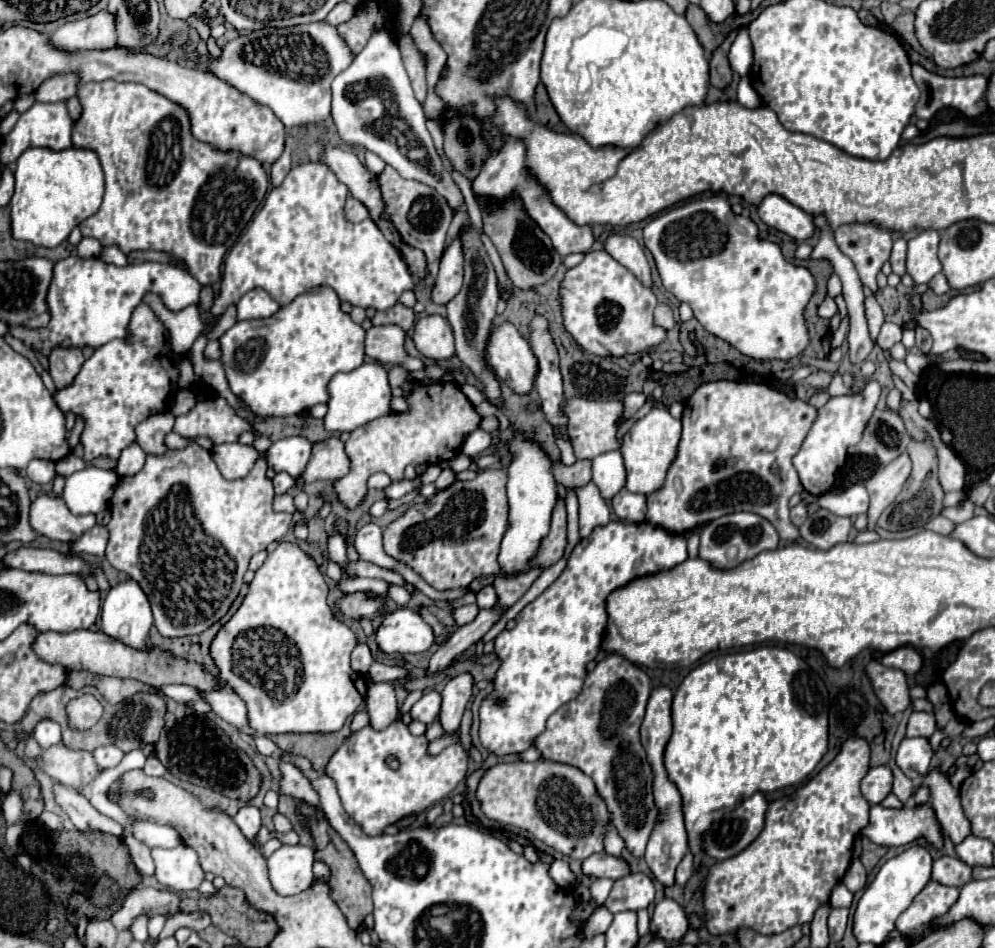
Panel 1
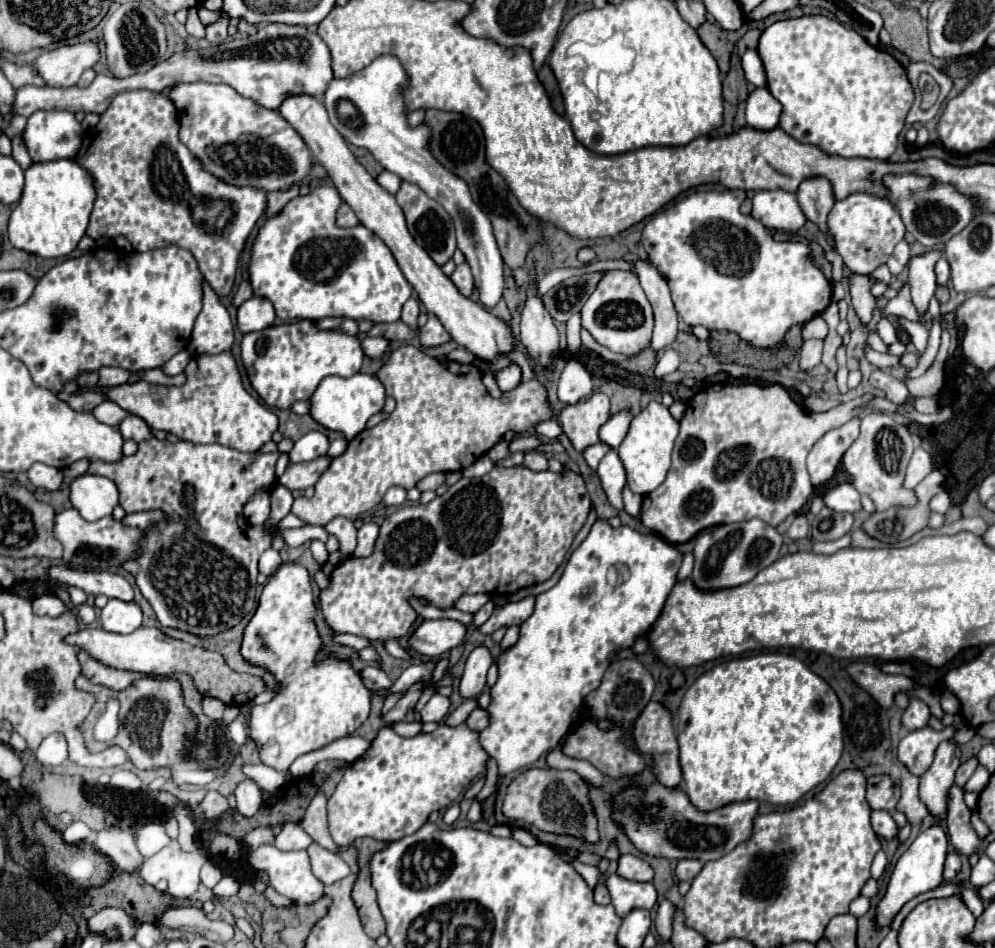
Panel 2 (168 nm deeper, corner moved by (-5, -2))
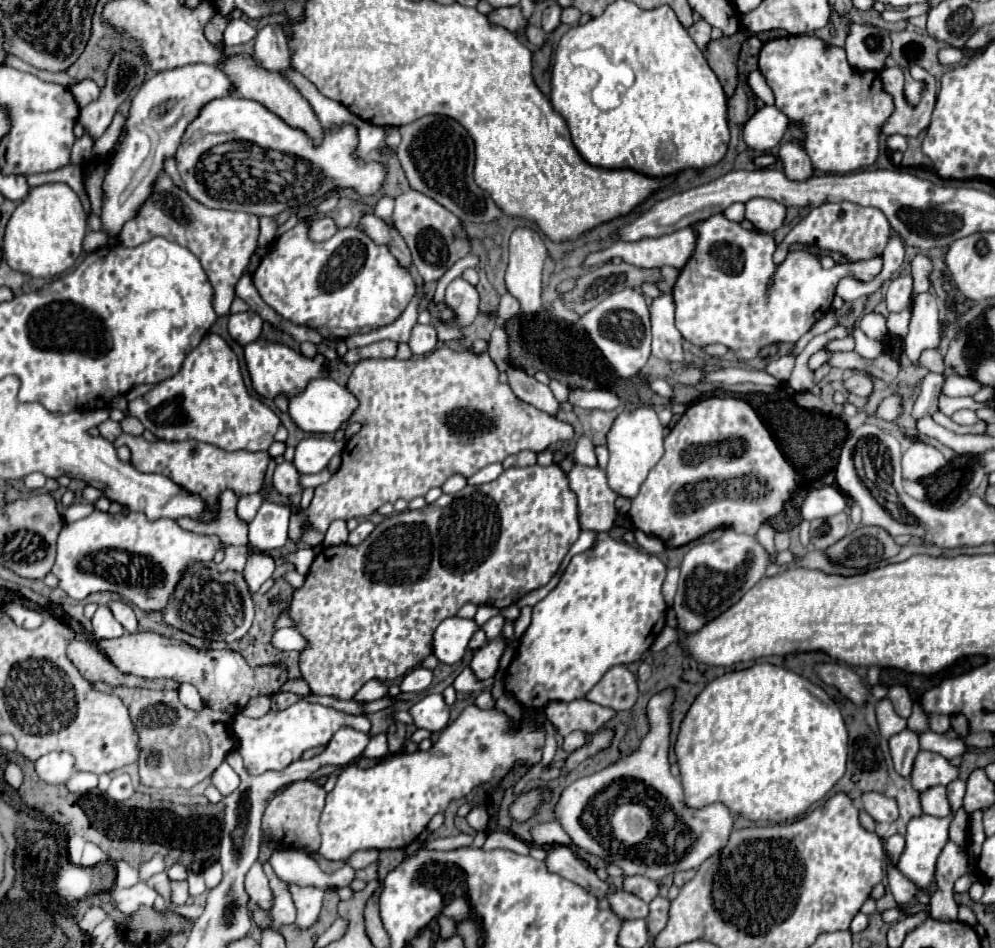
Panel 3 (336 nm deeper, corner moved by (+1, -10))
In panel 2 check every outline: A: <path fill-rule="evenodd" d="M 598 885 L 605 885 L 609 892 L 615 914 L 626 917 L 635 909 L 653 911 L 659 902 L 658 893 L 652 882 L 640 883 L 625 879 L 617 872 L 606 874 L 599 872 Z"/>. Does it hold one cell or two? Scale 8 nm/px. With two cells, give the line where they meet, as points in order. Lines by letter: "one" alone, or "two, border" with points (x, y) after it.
A: one

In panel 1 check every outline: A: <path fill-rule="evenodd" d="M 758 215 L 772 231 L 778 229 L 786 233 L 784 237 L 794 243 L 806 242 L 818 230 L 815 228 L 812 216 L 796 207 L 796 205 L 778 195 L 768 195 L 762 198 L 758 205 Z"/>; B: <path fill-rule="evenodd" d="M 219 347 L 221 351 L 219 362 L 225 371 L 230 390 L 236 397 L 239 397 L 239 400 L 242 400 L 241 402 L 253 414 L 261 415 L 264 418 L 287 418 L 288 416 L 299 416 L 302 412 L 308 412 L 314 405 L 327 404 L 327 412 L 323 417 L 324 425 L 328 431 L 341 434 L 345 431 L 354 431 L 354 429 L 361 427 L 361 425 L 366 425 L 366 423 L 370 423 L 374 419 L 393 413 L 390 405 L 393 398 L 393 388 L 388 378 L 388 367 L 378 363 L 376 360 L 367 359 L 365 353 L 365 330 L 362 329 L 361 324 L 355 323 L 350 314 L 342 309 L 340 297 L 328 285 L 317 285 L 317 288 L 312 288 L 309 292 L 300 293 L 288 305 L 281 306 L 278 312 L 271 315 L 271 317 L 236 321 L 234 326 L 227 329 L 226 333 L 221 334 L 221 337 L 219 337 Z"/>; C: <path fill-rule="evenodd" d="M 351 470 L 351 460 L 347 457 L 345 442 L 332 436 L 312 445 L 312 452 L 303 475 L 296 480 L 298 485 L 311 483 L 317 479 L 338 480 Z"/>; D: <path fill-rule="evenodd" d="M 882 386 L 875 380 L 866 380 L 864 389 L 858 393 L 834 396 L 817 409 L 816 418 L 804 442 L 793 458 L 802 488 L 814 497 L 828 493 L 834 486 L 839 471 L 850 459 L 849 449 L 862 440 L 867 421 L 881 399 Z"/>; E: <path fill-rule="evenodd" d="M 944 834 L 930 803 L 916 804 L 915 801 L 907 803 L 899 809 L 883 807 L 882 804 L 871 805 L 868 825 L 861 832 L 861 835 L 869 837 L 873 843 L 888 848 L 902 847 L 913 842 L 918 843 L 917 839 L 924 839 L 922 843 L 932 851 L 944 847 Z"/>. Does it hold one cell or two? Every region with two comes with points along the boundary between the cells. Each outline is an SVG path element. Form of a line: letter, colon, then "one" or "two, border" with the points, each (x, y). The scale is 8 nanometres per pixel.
A: one
B: two, border (366, 358), (355, 368), (338, 372), (327, 383), (327, 403)
C: one
D: one
E: one

